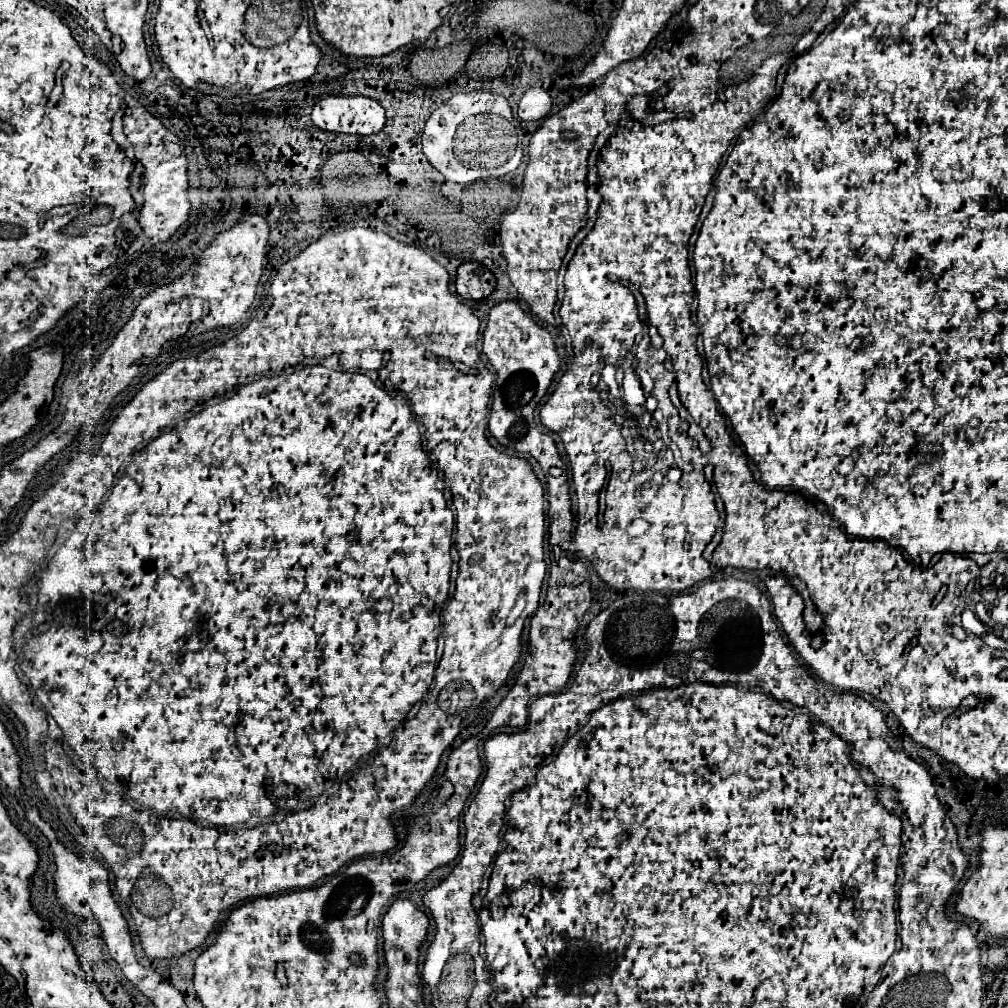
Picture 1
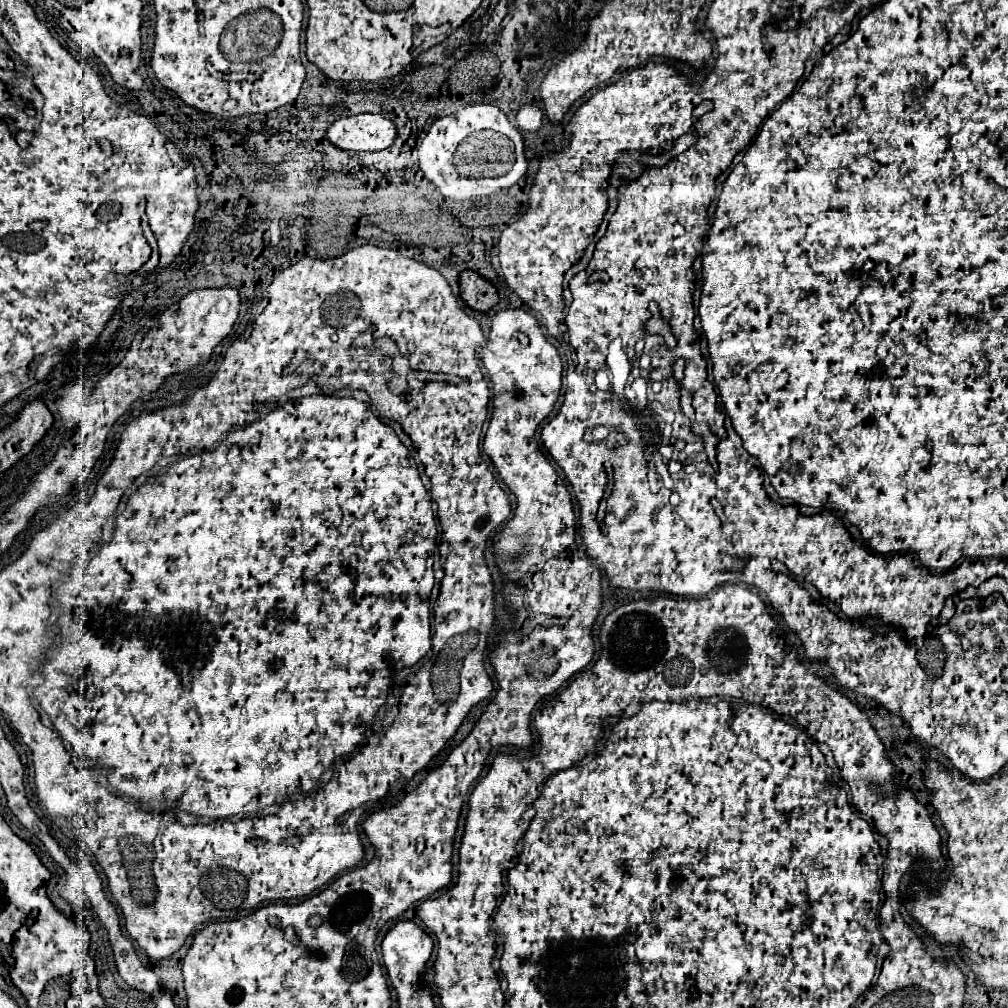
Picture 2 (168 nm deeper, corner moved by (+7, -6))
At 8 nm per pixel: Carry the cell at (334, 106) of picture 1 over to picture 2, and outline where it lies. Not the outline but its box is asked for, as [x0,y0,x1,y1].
[328,114,396,152]

